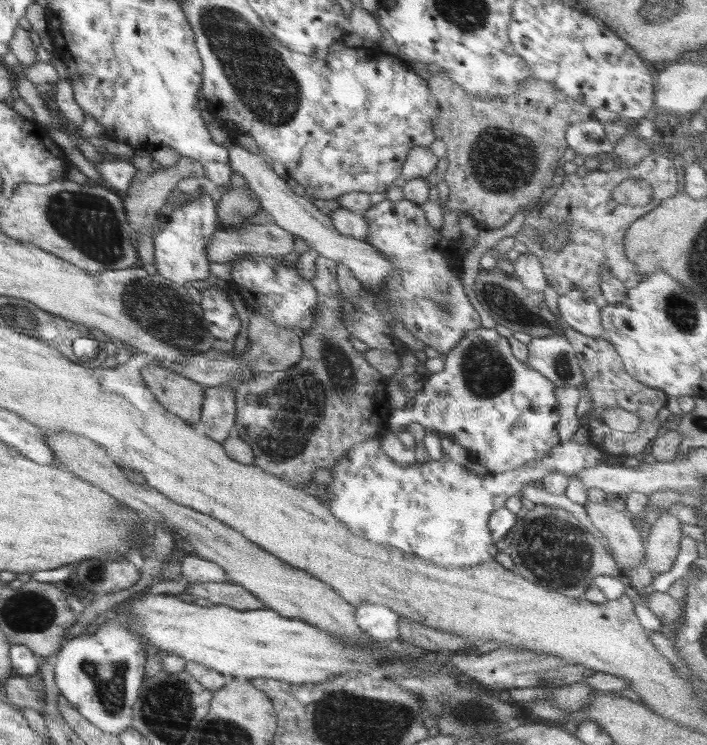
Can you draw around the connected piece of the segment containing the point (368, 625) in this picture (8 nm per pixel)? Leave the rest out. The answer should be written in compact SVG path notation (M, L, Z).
M366 603L355 609L356 624L370 639L382 643L398 639L400 615L384 605Z

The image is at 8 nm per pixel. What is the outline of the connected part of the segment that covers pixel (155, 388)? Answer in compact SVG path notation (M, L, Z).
M156 362L142 368L141 378L165 409L197 427L205 397L204 386Z

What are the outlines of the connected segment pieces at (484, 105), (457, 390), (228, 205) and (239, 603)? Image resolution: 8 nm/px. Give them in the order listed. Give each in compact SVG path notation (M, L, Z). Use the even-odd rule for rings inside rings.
M448 73L432 74L427 80L430 93L440 103L441 110L441 116L433 126L435 138L447 146L448 169L444 180L449 195L446 203L441 206L445 218L444 225L440 228L444 240L460 238L458 216L470 216L486 229L502 228L520 209L537 204L544 189L557 184L556 167L569 147L565 139L566 129L593 117L592 107L555 89L552 84L534 80L532 76L528 80L524 79L518 92L494 100L484 100L464 92L446 74Z
M478 328L470 331L444 355L445 367L436 374L425 375L425 384L417 393L413 408L393 409L387 429L392 433L407 430L409 424L421 424L424 430L438 431L468 450L471 465L480 464L491 474L520 468L534 460L539 460L559 446L558 401L554 393L555 385L541 372L517 360L509 341L492 328Z
M246 186L222 193L216 207L218 218L221 218L228 228L238 228L248 224L244 222L244 218L252 216L257 209L262 210Z
M198 582L190 583L184 593L195 599L209 600L213 605L226 605L239 611L266 609L256 596L253 596L242 585L230 582Z

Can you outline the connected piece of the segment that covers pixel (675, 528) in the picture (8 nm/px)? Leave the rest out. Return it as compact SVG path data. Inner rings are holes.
M663 512L651 526L645 541L644 567L652 576L670 570L682 540L683 522L672 513Z

